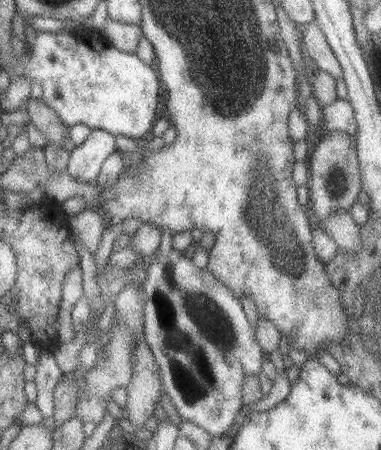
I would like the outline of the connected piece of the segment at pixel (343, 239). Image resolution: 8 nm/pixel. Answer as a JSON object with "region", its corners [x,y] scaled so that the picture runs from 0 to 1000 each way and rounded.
{"region":[[[913,471],[869,473],[837,493],[835,504],[858,518],[890,556],[937,562],[948,553],[942,502],[927,493]]]}

